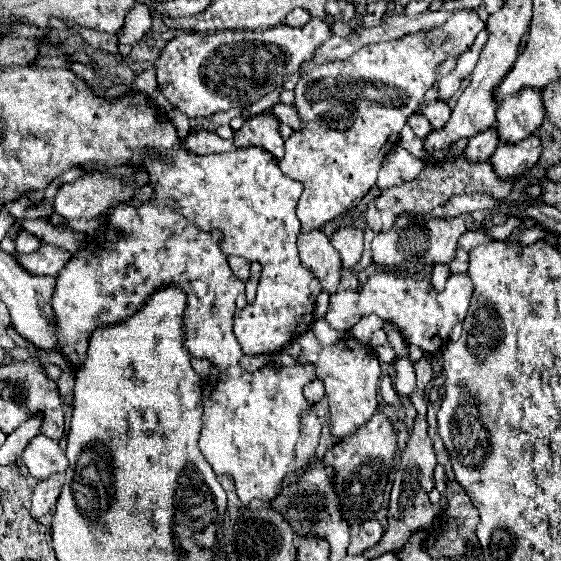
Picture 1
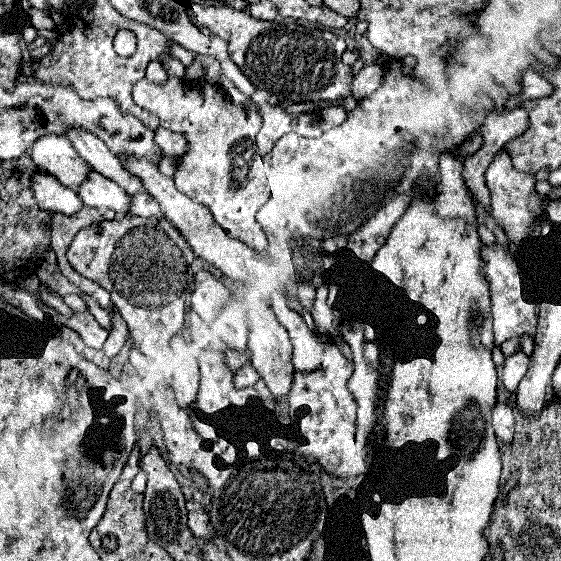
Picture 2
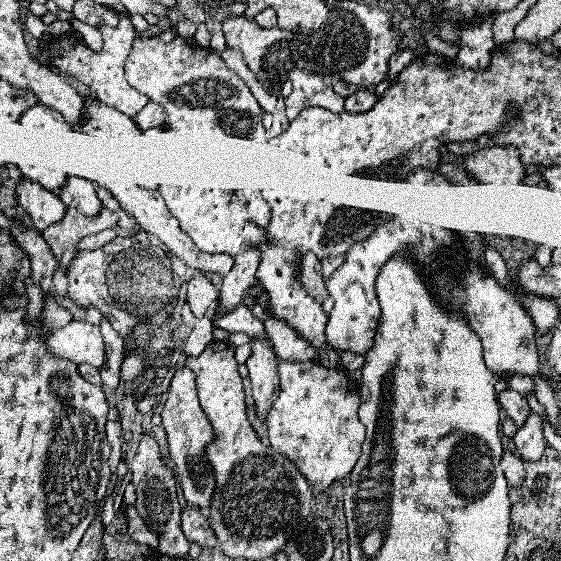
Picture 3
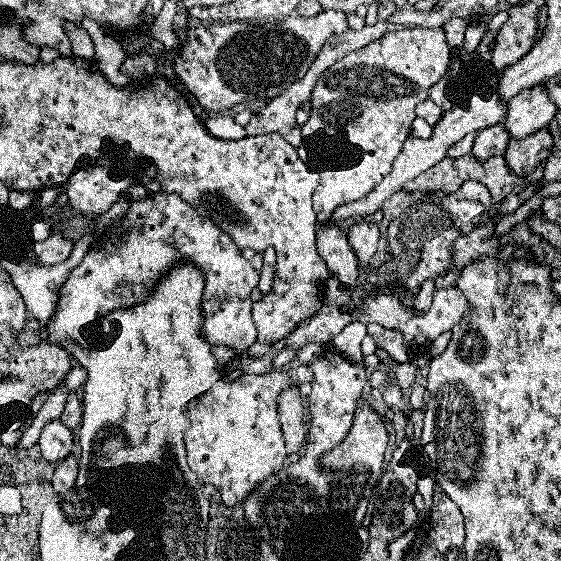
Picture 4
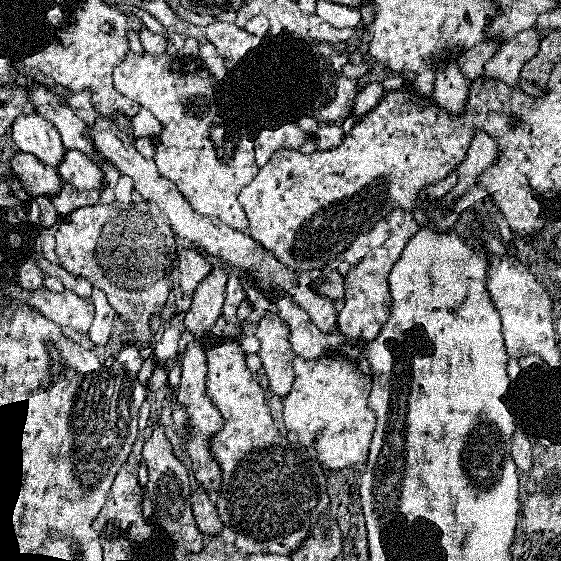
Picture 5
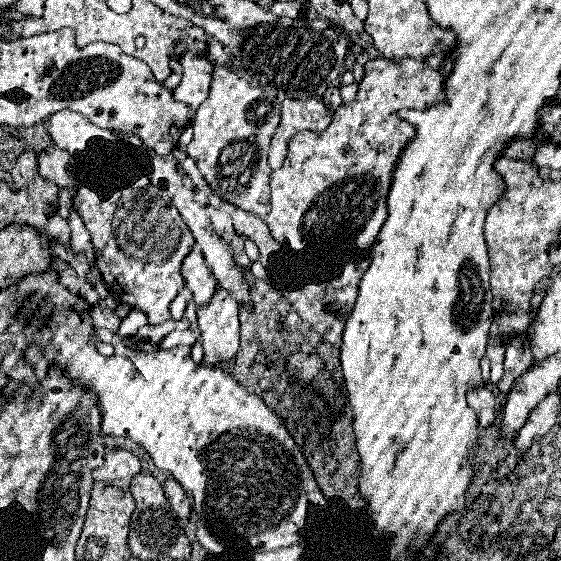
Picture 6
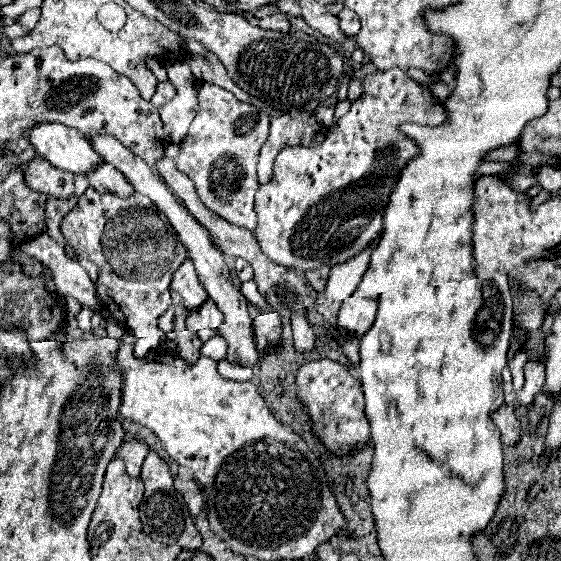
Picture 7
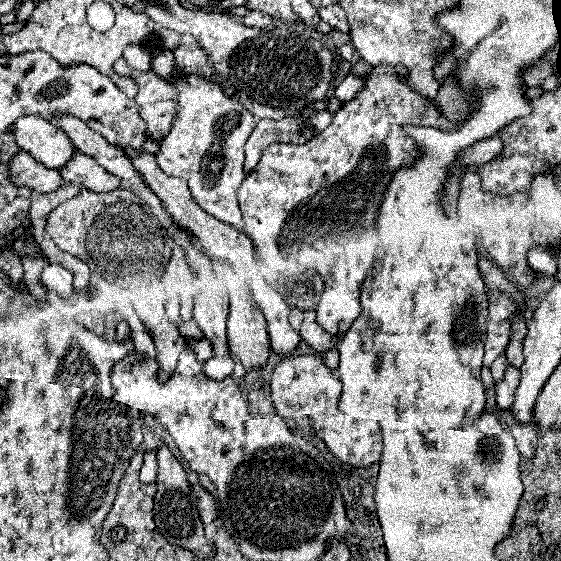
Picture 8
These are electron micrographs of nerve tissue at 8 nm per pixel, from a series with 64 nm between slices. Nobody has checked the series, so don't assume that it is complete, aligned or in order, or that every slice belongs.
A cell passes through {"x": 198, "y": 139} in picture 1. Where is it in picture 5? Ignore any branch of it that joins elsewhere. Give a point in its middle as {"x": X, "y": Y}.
{"x": 328, "y": 137}

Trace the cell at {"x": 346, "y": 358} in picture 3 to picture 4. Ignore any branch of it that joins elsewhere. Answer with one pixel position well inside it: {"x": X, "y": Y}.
{"x": 223, "y": 355}

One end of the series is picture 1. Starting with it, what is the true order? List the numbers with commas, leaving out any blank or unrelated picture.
1, 4, 3, 5, 2, 8, 7, 6

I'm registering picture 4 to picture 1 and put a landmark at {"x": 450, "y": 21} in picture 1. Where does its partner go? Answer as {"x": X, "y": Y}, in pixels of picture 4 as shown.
{"x": 466, "y": 11}

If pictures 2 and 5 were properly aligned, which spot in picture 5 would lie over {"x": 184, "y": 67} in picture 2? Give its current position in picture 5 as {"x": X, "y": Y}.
{"x": 169, "y": 50}

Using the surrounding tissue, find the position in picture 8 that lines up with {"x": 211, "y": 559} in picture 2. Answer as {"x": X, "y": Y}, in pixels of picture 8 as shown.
{"x": 222, "y": 552}

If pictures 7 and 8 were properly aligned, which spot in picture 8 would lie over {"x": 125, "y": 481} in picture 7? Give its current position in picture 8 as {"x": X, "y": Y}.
{"x": 137, "y": 484}

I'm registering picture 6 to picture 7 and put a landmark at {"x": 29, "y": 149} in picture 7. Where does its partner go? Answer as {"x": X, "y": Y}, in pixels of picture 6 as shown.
{"x": 38, "y": 134}

